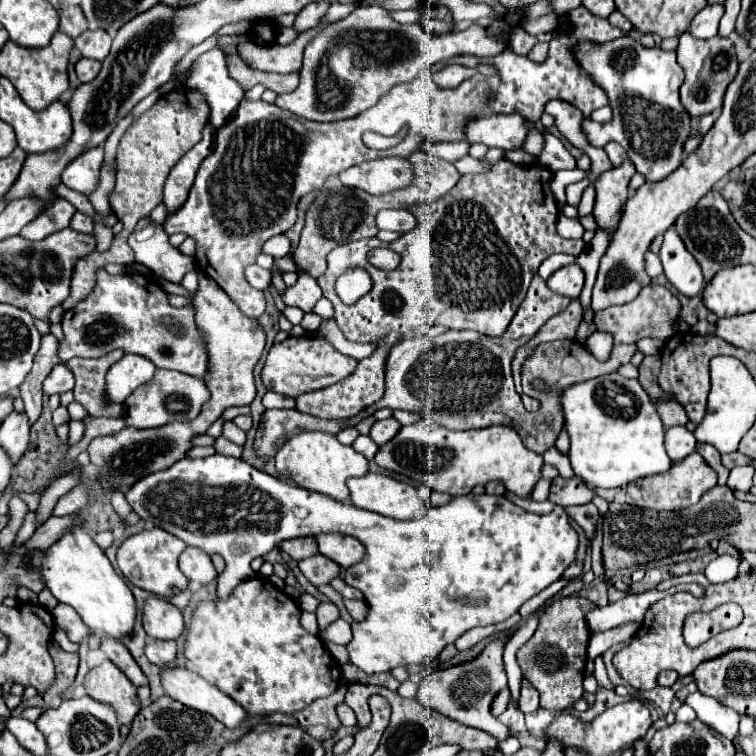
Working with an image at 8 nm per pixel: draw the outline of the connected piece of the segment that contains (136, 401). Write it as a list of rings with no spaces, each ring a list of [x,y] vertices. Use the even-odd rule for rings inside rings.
[[[157,370],[153,380],[141,384],[137,392],[125,400],[125,422],[133,428],[159,428],[171,422],[189,422],[195,420],[201,412],[201,406],[207,402],[209,390],[203,380],[197,380],[189,374],[175,370]]]

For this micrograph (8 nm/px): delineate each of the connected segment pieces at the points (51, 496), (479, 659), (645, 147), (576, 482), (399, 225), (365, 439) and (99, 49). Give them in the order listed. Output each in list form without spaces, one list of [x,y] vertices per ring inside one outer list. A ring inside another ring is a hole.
[[[69,472],[69,474],[65,474],[65,476],[61,476],[61,478],[57,478],[47,490],[45,490],[39,508],[36,511],[37,514],[37,527],[41,526],[51,515],[55,505],[57,504],[57,500],[63,496],[63,494],[67,494],[75,484],[79,484],[79,478],[83,478],[83,474],[79,476],[81,472]]]
[[[511,636],[495,638],[473,660],[455,664],[455,666],[445,668],[445,670],[431,672],[421,682],[419,692],[417,692],[417,700],[423,706],[433,708],[433,710],[441,712],[443,716],[447,716],[459,724],[485,730],[485,732],[497,736],[497,740],[505,740],[509,736],[509,728],[503,726],[491,714],[491,704],[493,704],[495,696],[503,688],[507,688],[507,672],[505,672],[505,664],[503,664],[503,652],[505,652],[505,646],[509,640],[511,640]]]
[[[625,36],[621,40],[613,40],[603,46],[589,44],[589,42],[581,44],[577,48],[577,56],[581,60],[581,66],[587,68],[589,74],[593,74],[593,78],[597,80],[597,84],[601,84],[601,88],[605,88],[613,108],[613,122],[609,124],[597,124],[590,119],[583,121],[581,130],[587,136],[589,144],[595,148],[603,148],[605,142],[615,140],[627,150],[629,160],[635,162],[637,172],[641,172],[647,178],[647,182],[663,180],[669,172],[677,168],[677,164],[681,164],[683,142],[687,140],[691,130],[691,118],[681,108],[681,102],[679,102],[679,86],[683,84],[683,70],[675,62],[675,50],[663,50],[659,46],[647,48],[641,42],[635,42],[629,36]]]
[[[557,476],[551,482],[549,500],[555,502],[557,506],[587,504],[587,502],[591,502],[591,498],[593,498],[593,492],[589,490],[589,486],[579,476],[573,476],[573,478]]]
[[[381,210],[377,214],[379,230],[393,230],[393,232],[409,232],[417,224],[417,218],[409,210]]]
[[[359,436],[355,442],[353,442],[353,448],[357,450],[357,452],[361,452],[367,460],[371,460],[373,456],[375,456],[375,452],[377,452],[377,444],[373,444],[373,440],[369,438],[369,436]]]
[[[87,30],[79,38],[75,38],[75,48],[93,60],[105,60],[111,50],[111,36],[101,30]]]

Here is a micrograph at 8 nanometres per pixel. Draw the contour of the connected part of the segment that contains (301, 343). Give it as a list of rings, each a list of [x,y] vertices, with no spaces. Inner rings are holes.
[[[289,336],[281,344],[273,344],[273,348],[269,350],[265,366],[261,370],[261,378],[263,384],[277,394],[299,396],[311,390],[321,390],[331,384],[337,384],[339,380],[347,378],[356,369],[357,364],[358,360],[337,352],[325,338]]]

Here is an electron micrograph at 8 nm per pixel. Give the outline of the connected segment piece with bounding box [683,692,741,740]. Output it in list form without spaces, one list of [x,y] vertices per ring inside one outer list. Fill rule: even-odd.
[[[701,692],[689,694],[685,698],[687,706],[697,710],[697,718],[705,724],[709,724],[713,730],[717,730],[719,734],[723,734],[725,738],[733,740],[739,734],[739,714],[733,712],[731,708],[725,708],[723,704],[717,704],[717,700],[703,696]]]

